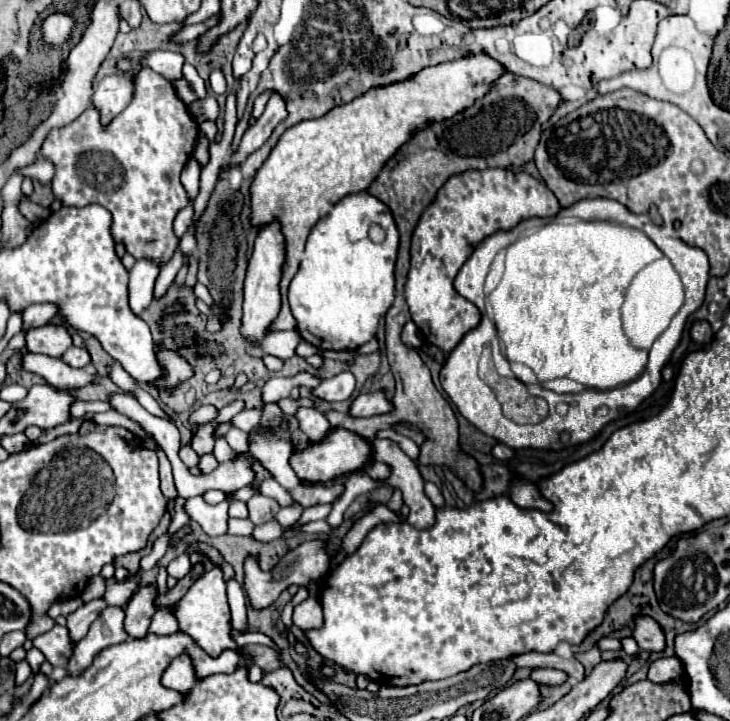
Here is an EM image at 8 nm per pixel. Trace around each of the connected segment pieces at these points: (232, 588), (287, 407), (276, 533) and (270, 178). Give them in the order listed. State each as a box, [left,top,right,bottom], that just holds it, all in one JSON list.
[[228,579,246,631],[276,397,312,415],[252,519,294,541],[252,55,504,329]]

